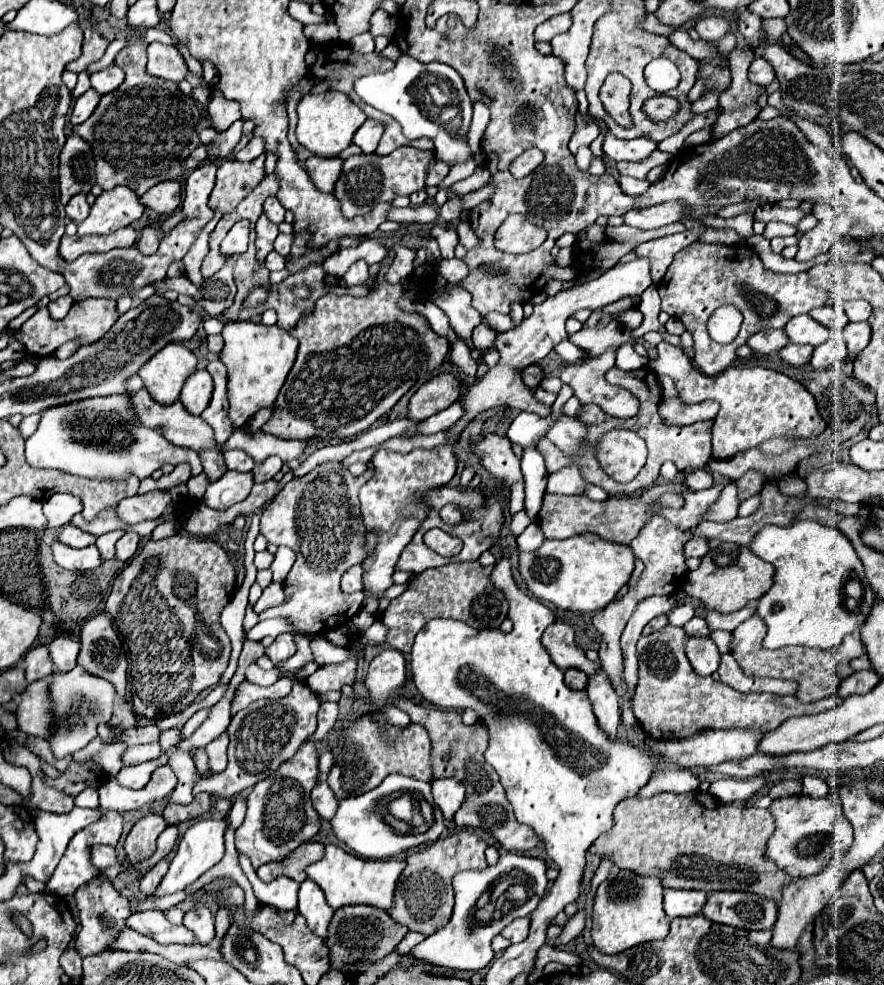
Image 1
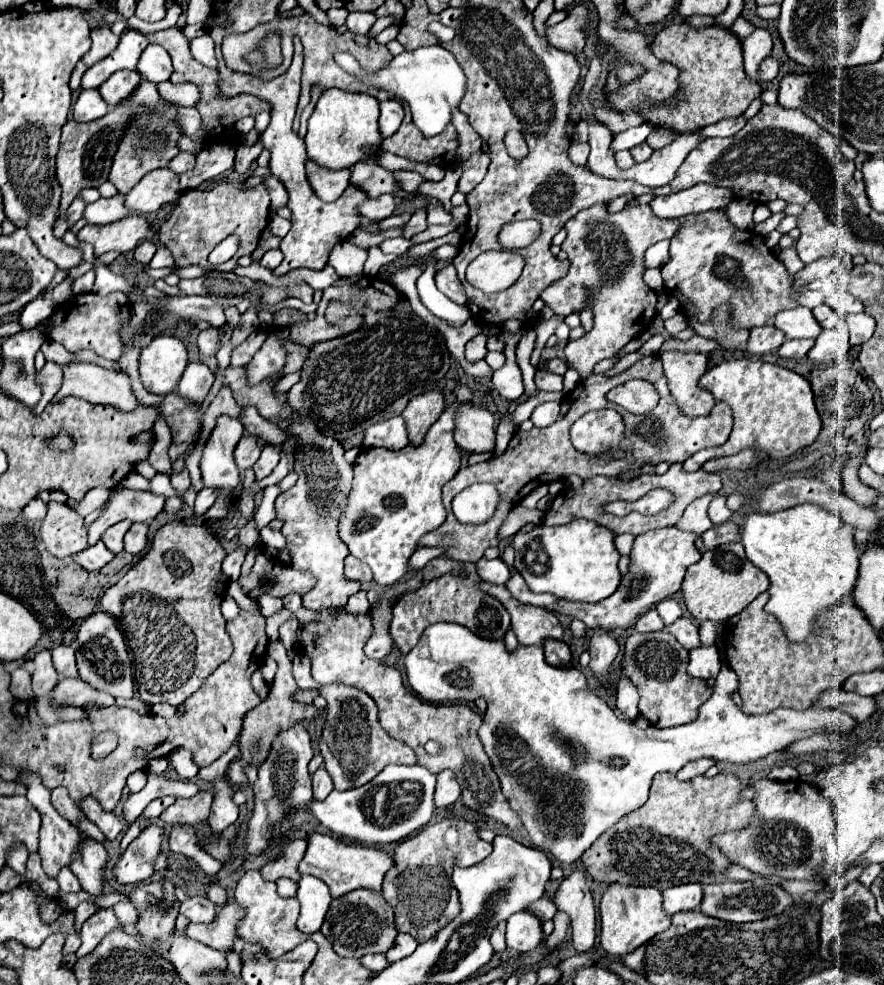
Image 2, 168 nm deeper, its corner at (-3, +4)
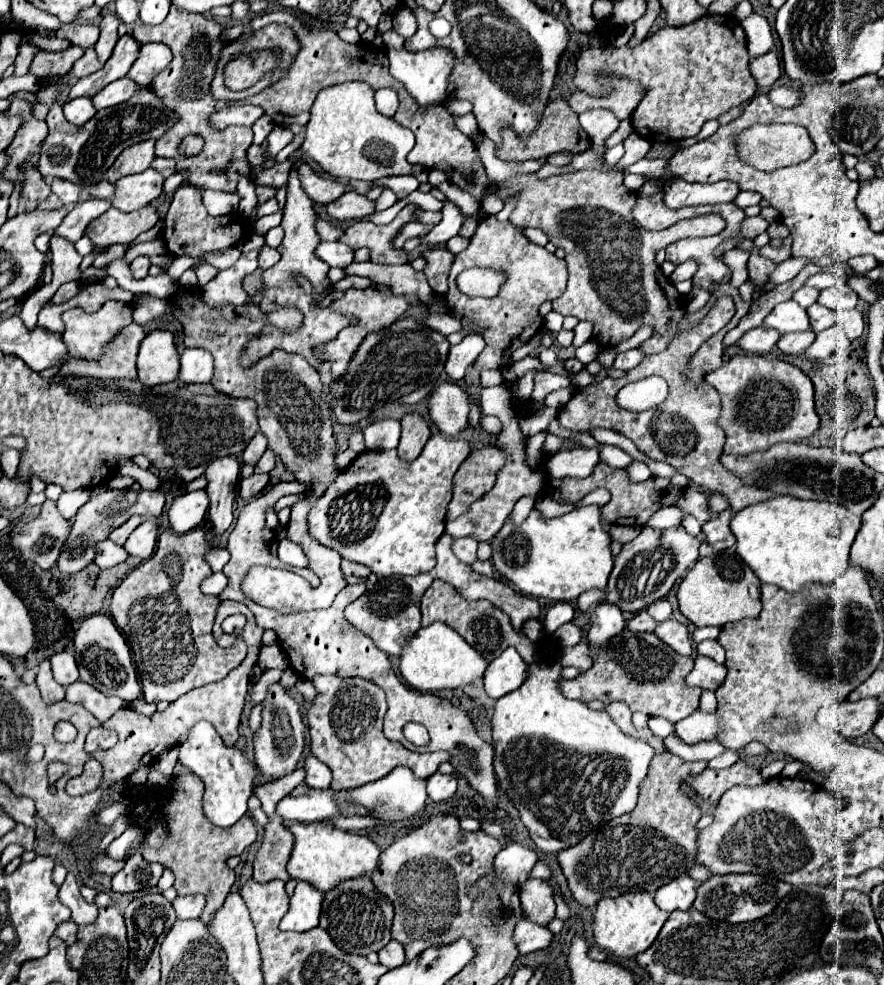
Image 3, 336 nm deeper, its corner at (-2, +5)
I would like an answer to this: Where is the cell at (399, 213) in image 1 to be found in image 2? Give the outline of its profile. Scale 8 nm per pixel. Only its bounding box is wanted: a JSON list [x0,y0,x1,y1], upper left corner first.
[361,194,395,222]

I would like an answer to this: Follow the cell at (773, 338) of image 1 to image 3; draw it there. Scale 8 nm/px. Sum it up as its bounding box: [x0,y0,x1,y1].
[738,325,780,355]

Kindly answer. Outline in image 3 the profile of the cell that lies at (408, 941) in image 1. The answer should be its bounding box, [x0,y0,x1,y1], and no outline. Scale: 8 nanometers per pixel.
[378,941,406,969]

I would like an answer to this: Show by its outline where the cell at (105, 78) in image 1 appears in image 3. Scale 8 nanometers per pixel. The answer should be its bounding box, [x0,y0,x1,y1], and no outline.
[92,77,142,109]

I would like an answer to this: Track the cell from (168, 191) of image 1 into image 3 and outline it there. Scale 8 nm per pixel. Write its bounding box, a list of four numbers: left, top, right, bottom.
[112,169,164,213]

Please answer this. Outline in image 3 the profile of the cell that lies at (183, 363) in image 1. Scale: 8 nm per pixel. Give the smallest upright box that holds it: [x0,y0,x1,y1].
[138,331,178,387]

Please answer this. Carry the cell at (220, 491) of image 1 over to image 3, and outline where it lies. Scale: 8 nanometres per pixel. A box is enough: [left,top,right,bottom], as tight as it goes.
[168,489,210,533]

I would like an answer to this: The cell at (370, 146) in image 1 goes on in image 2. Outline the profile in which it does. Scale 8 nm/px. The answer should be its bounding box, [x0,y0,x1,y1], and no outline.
[379,100,403,138]

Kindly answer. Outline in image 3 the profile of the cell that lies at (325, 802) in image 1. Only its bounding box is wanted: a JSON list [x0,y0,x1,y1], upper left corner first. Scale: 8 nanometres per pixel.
[304,757,332,789]

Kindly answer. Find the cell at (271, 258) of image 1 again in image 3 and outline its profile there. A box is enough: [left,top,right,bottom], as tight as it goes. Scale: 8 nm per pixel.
[260,245,280,269]

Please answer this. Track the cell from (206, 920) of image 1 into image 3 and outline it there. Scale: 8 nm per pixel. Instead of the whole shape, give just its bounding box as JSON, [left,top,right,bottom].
[172,895,206,919]

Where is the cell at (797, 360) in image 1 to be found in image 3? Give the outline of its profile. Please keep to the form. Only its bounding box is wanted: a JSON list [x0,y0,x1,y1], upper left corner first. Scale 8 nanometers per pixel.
[778,331,814,355]

